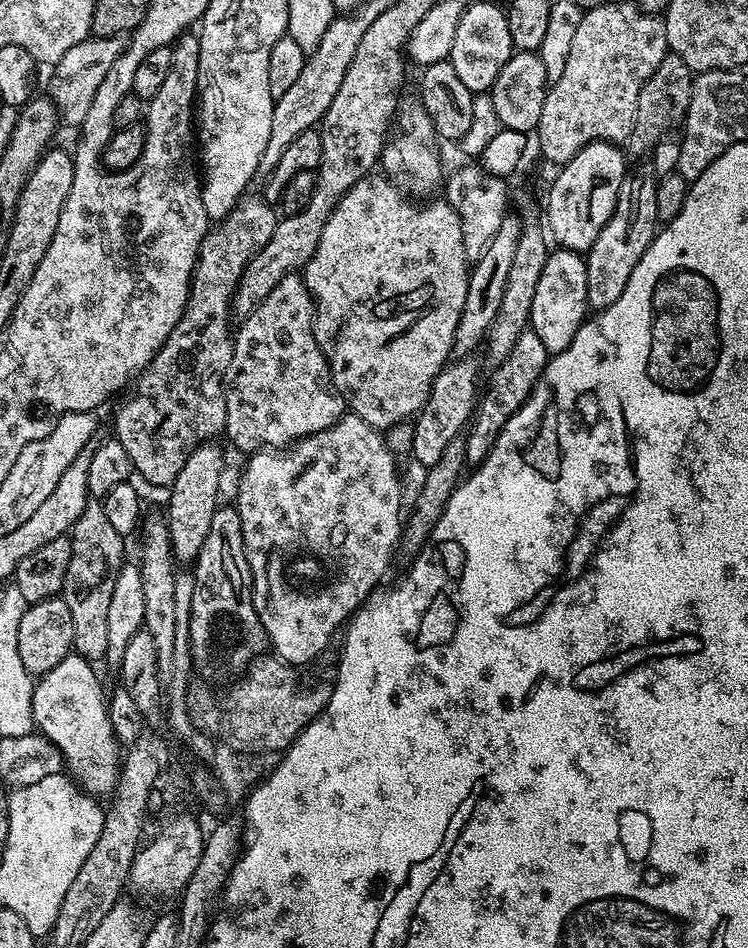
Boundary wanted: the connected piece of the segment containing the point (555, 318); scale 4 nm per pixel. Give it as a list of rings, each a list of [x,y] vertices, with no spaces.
[[[557,247],[549,251],[546,266],[538,277],[538,286],[534,286],[534,302],[530,302],[530,331],[538,334],[542,346],[549,354],[566,350],[574,342],[574,334],[583,326],[590,309],[587,305],[586,266],[587,259],[581,253],[572,252],[569,248]]]

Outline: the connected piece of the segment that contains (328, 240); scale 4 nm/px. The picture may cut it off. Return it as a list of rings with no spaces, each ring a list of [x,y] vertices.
[[[369,174],[362,177],[358,183],[350,186],[348,193],[336,203],[336,209],[330,214],[326,226],[322,226],[322,238],[318,242],[318,250],[314,250],[314,254],[304,265],[302,275],[304,284],[308,287],[308,293],[314,301],[312,333],[322,354],[328,359],[328,373],[332,376],[332,384],[337,393],[344,397],[345,405],[355,416],[362,418],[371,428],[387,430],[396,424],[411,421],[415,417],[421,406],[428,401],[434,378],[439,374],[440,369],[449,363],[453,355],[454,330],[458,330],[458,318],[462,318],[462,305],[466,303],[470,261],[464,249],[462,222],[456,211],[448,204],[447,199],[440,198],[433,204],[420,204],[415,208],[400,193],[399,183],[393,182],[387,175],[376,175]]]

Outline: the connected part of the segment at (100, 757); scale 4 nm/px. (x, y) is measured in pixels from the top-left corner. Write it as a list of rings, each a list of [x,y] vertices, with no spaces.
[[[70,654],[35,681],[33,722],[38,732],[61,752],[69,777],[93,798],[111,797],[119,781],[122,743],[110,722],[106,688],[96,677],[93,661]]]

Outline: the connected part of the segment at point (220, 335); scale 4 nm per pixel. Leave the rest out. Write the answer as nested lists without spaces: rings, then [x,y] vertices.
[[[245,195],[229,210],[223,220],[213,223],[200,244],[200,257],[192,271],[192,281],[188,290],[188,304],[184,307],[182,318],[170,338],[154,354],[154,358],[135,377],[136,393],[116,412],[116,432],[114,439],[126,446],[135,475],[149,480],[152,484],[171,486],[178,478],[178,470],[186,466],[186,458],[198,445],[211,441],[224,432],[226,422],[226,398],[224,381],[232,357],[234,339],[234,317],[232,299],[236,293],[242,272],[266,242],[275,234],[278,214],[269,201],[259,195]]]

